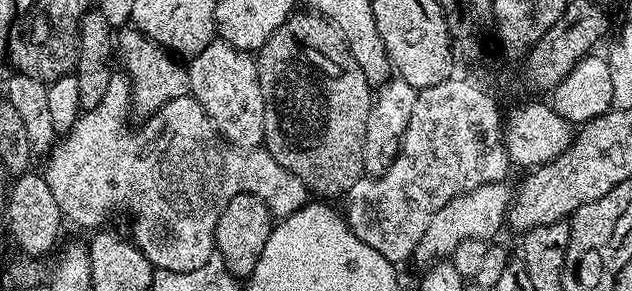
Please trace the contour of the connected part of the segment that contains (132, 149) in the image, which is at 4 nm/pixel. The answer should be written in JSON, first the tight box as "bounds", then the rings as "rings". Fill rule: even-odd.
{"bounds":[42,72,310,272],"rings":[[[116,72],[106,87],[106,96],[102,96],[102,104],[93,110],[83,111],[71,130],[47,151],[48,163],[42,168],[42,175],[54,192],[63,217],[76,226],[100,228],[105,225],[104,217],[111,210],[129,210],[132,213],[131,241],[157,271],[200,272],[211,263],[218,216],[222,216],[222,208],[227,204],[224,198],[229,198],[228,194],[238,196],[236,186],[240,186],[243,194],[260,190],[258,197],[276,220],[298,212],[298,208],[310,200],[306,184],[302,184],[294,172],[282,168],[282,164],[278,164],[267,150],[241,150],[229,146],[196,98],[189,96],[170,100],[145,121],[148,123],[141,130],[134,131],[132,135],[116,134],[112,138],[112,126],[124,121],[128,114],[130,87],[123,73]]]}

